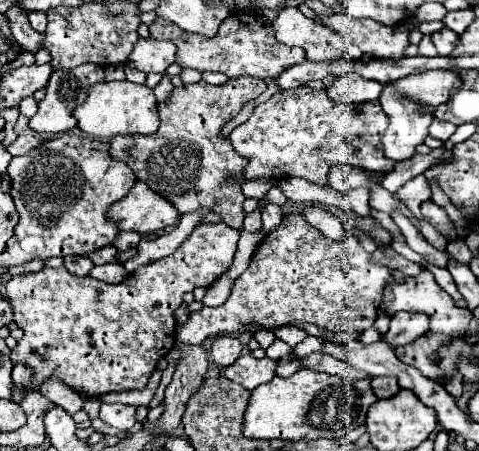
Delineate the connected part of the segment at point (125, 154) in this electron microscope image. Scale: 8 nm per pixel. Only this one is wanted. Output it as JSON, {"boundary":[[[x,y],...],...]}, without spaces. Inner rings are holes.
{"boundary":[[[255,77],[229,79],[225,85],[199,81],[175,87],[171,97],[159,105],[161,125],[153,135],[117,135],[111,139],[109,151],[115,159],[125,161],[139,181],[167,197],[181,213],[195,211],[197,207],[213,207],[229,227],[241,229],[245,197],[239,183],[225,183],[225,175],[241,171],[245,159],[239,159],[229,139],[219,137],[219,133],[247,101],[257,99],[265,89],[265,81]],[[221,183],[225,183],[225,187],[221,187]]]}

